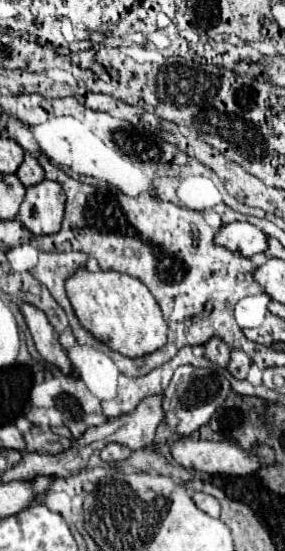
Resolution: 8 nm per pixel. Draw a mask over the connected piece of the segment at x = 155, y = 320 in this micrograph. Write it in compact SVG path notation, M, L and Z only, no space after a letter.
M83 267L67 279L65 287L79 323L109 349L137 359L151 355L167 343L167 323L157 301L141 281L117 271L91 273Z

